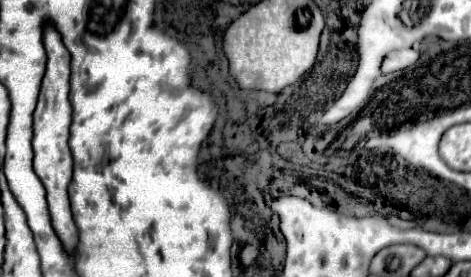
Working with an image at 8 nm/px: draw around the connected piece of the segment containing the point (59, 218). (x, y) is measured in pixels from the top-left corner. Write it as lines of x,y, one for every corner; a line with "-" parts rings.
44,23
44,49
48,55
48,65
46,65
46,75
42,79
42,89
38,95
38,105
34,111
34,139
32,139
34,173
44,183
52,225
54,225
60,241
64,243
66,251
72,253
76,247
76,241
78,241
78,233
76,233
76,225
72,221
70,203
68,203
68,185
70,185
70,177
72,177
72,155
68,149
68,127
70,127
70,117
72,117
72,107
68,101
70,53
64,47
62,37
52,23

